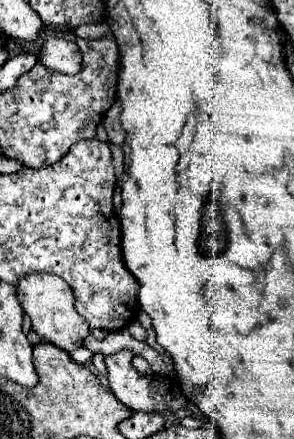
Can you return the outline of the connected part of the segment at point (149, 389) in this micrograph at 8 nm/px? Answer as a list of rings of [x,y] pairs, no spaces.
[[[124,349],[124,351],[118,351],[116,355],[106,355],[104,357],[108,375],[110,375],[112,393],[116,395],[116,399],[120,403],[124,403],[132,411],[144,411],[144,413],[162,413],[162,411],[172,411],[174,413],[176,409],[180,409],[186,403],[186,399],[180,395],[174,379],[162,377],[162,375],[142,375],[142,373],[138,373],[130,365],[132,357],[134,357],[134,353],[130,349]]]

